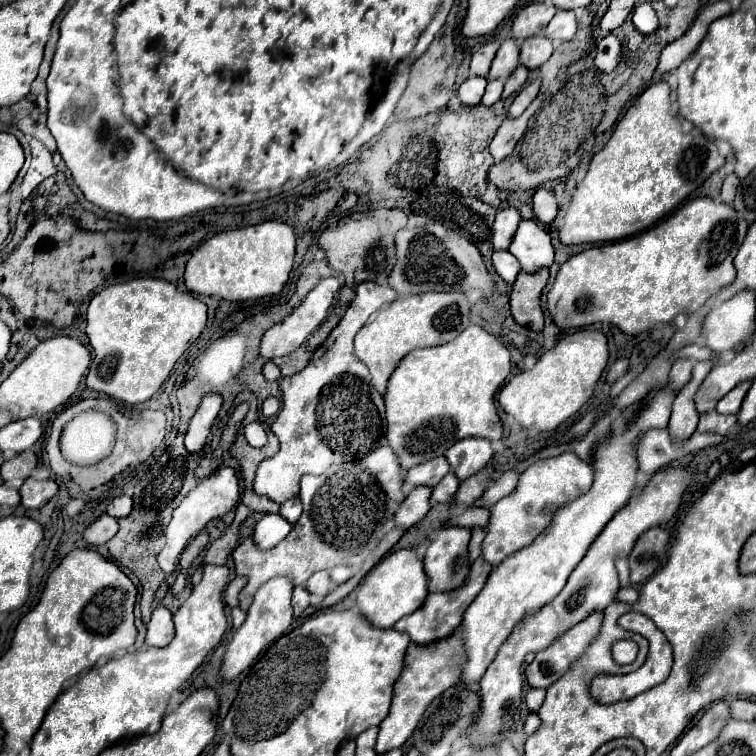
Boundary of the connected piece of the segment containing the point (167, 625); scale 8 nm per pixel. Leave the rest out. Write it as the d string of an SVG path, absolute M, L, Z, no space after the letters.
M156 607L150 623L146 625L146 643L152 647L166 647L174 639L174 623L172 613L166 607Z

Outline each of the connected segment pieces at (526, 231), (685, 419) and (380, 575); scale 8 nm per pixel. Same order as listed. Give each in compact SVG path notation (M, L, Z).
M522 221L508 249L522 265L526 273L536 273L540 267L550 267L554 261L554 249L550 235L536 221Z
M712 361L706 363L696 363L694 371L692 371L692 379L688 381L688 385L684 385L680 389L680 393L674 399L674 407L672 407L672 417L670 417L670 435L674 439L676 445L684 443L686 439L690 439L690 435L696 431L696 423L698 423L698 415L694 409L694 393L698 391L700 383L704 381L704 377L708 375L708 371L714 367Z
M398 549L384 557L358 587L358 611L380 629L390 629L398 619L416 611L428 597L428 575L416 549Z

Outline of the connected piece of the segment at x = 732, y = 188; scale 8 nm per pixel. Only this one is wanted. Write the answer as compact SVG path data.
M732 173L732 175L728 175L728 177L724 179L724 185L722 185L722 201L726 201L726 203L732 203L732 201L734 201L738 181L740 181L740 179L736 177L736 173Z

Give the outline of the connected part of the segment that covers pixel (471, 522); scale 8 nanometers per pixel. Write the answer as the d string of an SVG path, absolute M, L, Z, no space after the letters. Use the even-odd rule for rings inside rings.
M466 509L466 513L452 517L448 523L450 525L462 525L462 527L486 527L488 525L488 515L490 511L486 509Z

